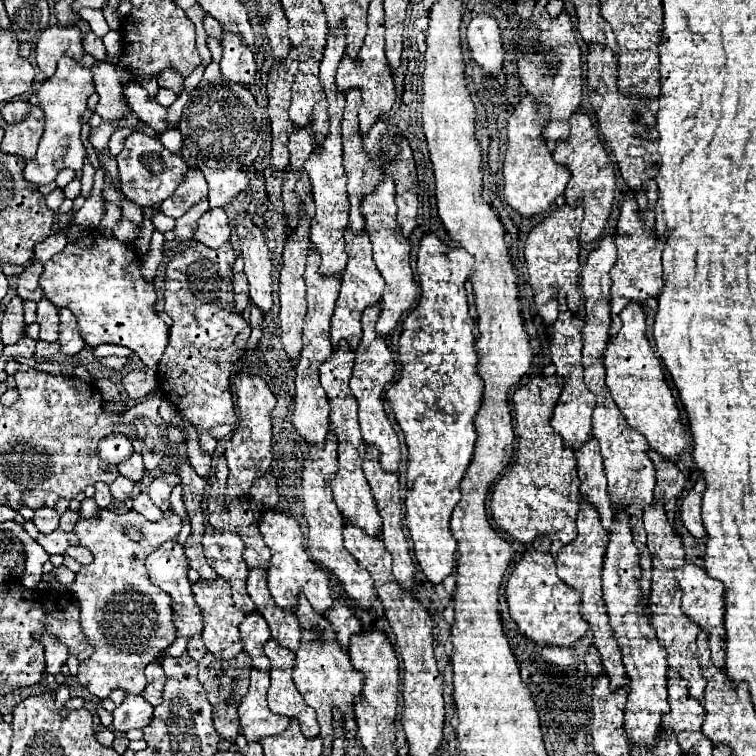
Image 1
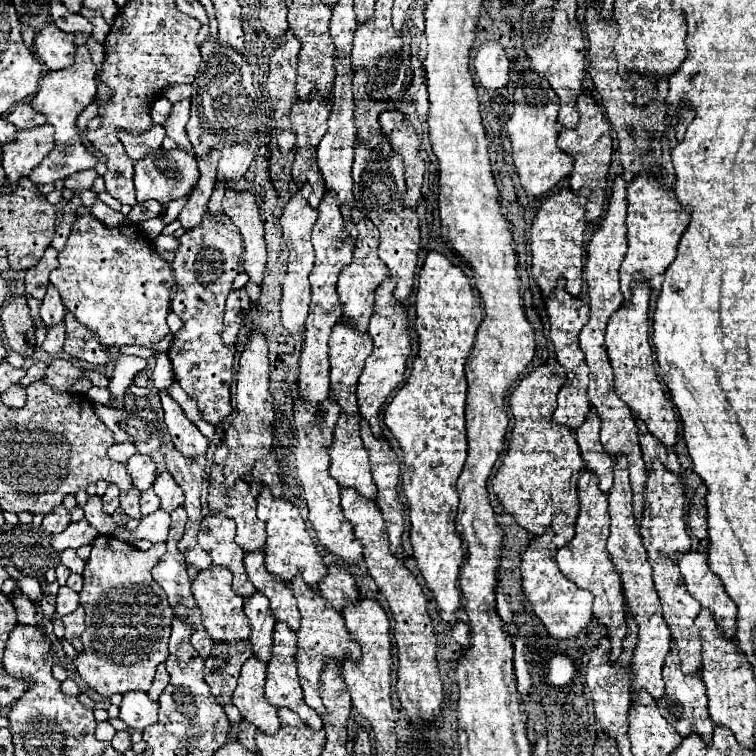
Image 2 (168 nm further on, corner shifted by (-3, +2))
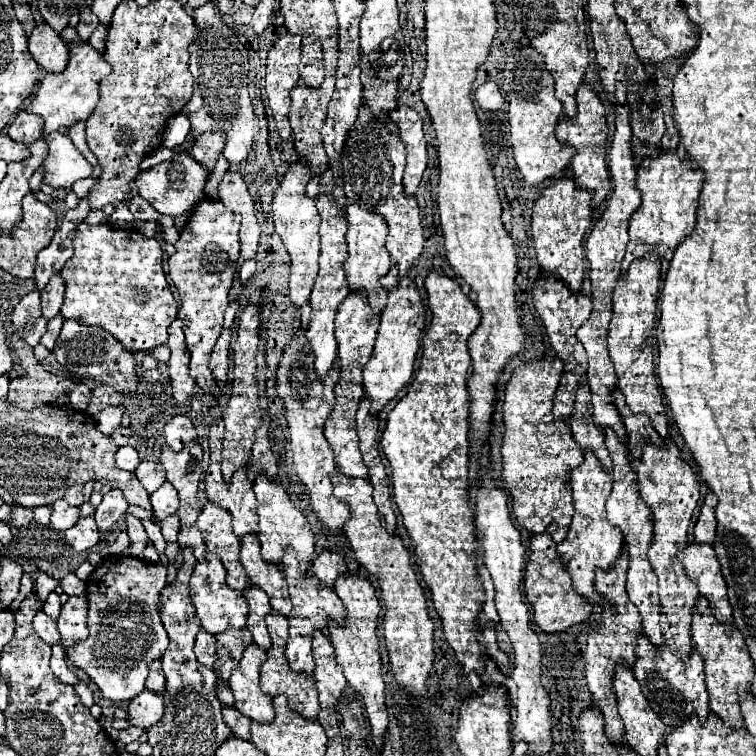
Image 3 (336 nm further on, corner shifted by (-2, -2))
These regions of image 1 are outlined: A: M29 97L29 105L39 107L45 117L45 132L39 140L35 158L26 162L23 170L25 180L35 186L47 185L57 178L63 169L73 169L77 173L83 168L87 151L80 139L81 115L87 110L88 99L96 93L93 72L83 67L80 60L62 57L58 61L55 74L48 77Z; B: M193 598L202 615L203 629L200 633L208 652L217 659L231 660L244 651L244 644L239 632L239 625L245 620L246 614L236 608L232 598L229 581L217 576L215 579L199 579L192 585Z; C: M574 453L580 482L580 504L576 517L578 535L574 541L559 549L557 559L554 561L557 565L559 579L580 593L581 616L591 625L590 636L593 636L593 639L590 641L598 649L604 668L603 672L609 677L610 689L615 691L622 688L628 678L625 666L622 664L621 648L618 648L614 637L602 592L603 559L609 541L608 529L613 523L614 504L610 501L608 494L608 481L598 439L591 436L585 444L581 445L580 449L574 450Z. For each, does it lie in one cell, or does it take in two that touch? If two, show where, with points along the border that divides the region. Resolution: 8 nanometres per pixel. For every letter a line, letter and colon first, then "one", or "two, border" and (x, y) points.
A: one
B: one
C: two, border (580, 496), (586, 498), (596, 509), (600, 523), (607, 530)

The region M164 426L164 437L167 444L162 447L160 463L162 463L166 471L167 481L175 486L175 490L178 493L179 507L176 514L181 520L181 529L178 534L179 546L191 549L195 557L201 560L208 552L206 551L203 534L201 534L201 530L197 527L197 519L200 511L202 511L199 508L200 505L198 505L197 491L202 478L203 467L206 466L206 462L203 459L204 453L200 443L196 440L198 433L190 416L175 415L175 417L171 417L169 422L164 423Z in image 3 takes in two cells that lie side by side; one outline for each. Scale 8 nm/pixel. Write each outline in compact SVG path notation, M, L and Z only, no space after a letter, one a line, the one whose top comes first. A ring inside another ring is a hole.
M175 415L164 426L166 446L171 447L172 451L181 451L184 445L197 439L198 433L188 415Z
M191 440L191 442L184 445L181 451L172 451L171 447L163 446L160 463L166 471L166 479L175 486L175 490L178 493L179 507L177 509L177 517L181 520L181 529L178 534L179 546L181 548L191 549L195 557L201 560L208 552L206 551L205 541L203 540L203 534L197 527L197 519L202 509L199 508L197 491L198 485L201 481L201 473L203 473L203 467L206 466L204 461L204 453L201 449L201 445L197 440Z

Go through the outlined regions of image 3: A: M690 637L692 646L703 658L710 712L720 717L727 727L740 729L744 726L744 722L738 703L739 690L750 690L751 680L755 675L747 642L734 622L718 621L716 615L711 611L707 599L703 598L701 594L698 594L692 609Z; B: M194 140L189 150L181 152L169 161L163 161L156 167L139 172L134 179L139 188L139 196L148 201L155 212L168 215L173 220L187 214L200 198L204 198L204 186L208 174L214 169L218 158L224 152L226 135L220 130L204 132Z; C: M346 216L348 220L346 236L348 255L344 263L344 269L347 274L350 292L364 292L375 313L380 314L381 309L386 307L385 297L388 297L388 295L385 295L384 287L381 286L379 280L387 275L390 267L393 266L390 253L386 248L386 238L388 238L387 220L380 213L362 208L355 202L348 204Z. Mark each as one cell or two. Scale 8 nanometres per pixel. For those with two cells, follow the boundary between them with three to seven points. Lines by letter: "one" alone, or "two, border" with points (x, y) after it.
A: one
B: two, border (188, 150), (198, 160), (209, 172)
C: one

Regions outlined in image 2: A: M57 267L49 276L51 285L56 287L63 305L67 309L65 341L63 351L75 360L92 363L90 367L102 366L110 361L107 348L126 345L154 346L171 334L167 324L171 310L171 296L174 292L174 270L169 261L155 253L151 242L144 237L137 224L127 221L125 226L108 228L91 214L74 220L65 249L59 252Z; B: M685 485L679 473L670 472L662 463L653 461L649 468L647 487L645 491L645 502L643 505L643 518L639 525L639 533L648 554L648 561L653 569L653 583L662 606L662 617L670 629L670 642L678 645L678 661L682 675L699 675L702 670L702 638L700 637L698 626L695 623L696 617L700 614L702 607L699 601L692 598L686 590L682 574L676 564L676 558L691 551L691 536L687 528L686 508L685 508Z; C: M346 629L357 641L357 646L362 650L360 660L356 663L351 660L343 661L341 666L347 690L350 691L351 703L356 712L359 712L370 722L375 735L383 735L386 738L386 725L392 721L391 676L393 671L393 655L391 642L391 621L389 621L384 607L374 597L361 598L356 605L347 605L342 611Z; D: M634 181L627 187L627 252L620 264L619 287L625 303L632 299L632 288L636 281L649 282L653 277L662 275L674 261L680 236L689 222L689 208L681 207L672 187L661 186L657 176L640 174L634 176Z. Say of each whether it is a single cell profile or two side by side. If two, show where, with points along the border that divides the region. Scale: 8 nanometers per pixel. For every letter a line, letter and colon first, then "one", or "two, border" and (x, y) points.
A: two, border (67, 312), (69, 311), (84, 326), (91, 330), (99, 342), (107, 347)
B: one
C: one
D: one

